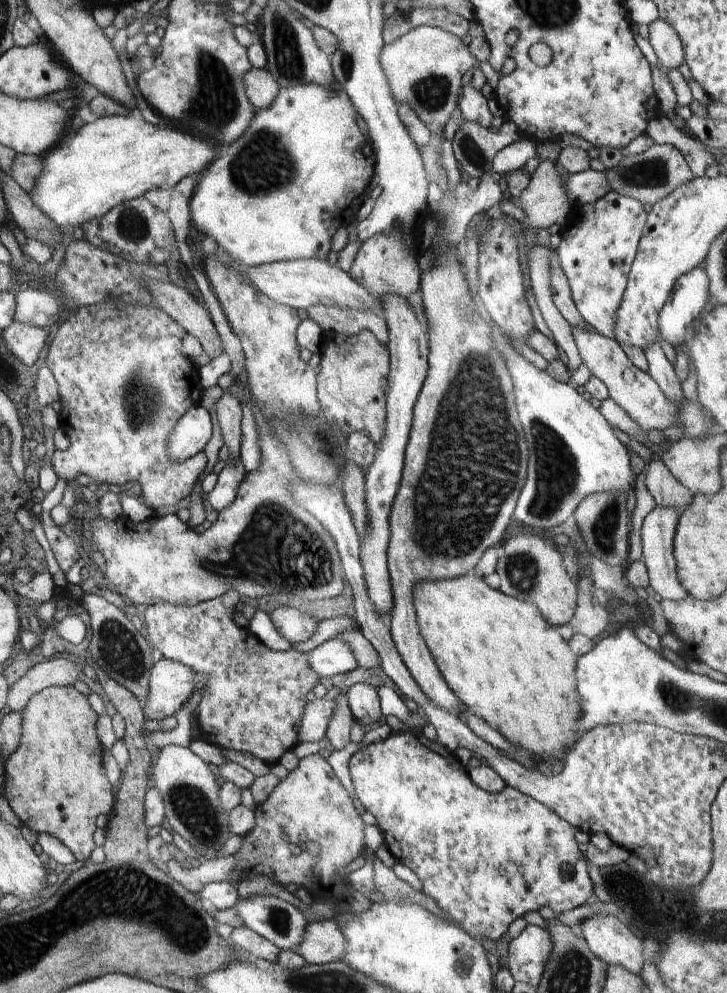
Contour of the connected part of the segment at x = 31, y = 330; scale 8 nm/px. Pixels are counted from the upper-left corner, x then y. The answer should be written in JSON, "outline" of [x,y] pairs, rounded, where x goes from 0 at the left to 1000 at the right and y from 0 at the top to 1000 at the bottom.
{"outline":[[[17,323],[14,328],[3,332],[8,348],[19,359],[28,359],[28,363],[40,370],[52,363],[52,358],[61,348],[66,337],[59,330]]]}

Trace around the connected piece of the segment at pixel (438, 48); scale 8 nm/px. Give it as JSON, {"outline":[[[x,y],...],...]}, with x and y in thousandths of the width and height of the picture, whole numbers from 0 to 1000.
{"outline":[[[578,25],[550,39],[528,45],[523,62],[546,107],[561,106],[586,127],[591,123],[602,123],[608,129],[619,121],[627,109],[630,90],[635,87],[635,76],[641,70],[659,66],[659,61],[644,51],[642,40],[591,25]]]}

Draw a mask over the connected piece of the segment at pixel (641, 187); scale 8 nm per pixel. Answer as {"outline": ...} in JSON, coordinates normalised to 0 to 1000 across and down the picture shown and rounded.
{"outline":[[[902,143],[883,155],[858,158],[845,171],[832,171],[840,191],[858,197],[868,197],[879,201],[882,205],[898,206],[917,195],[922,195],[931,187],[952,181],[956,177],[946,169],[939,155],[923,145]]]}

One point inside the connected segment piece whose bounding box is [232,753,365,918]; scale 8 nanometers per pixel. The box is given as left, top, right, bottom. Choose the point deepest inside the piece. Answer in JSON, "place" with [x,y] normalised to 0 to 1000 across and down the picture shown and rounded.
{"place":[422,837]}

